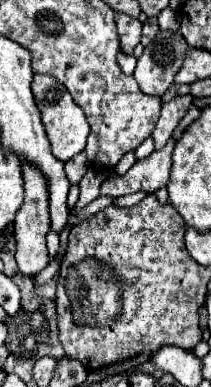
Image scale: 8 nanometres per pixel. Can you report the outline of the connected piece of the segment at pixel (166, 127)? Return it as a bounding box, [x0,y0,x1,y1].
[153,94,193,148]

